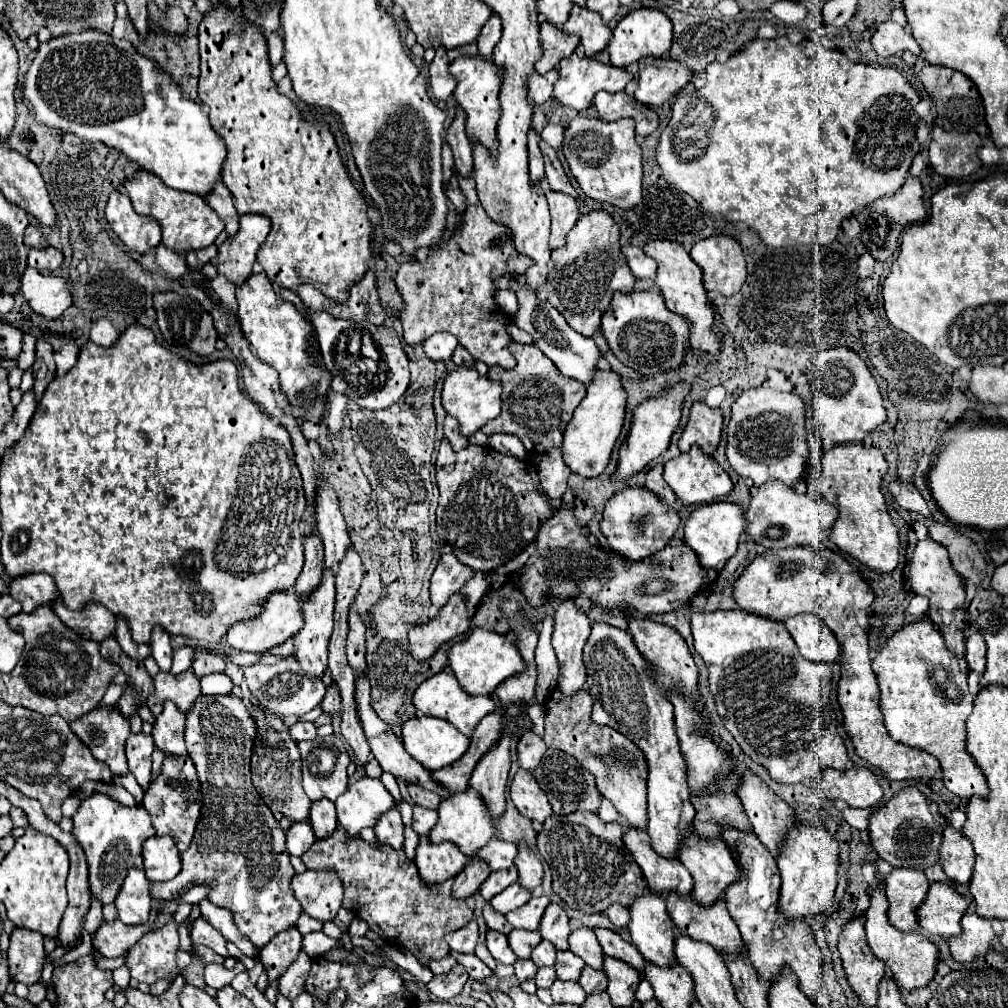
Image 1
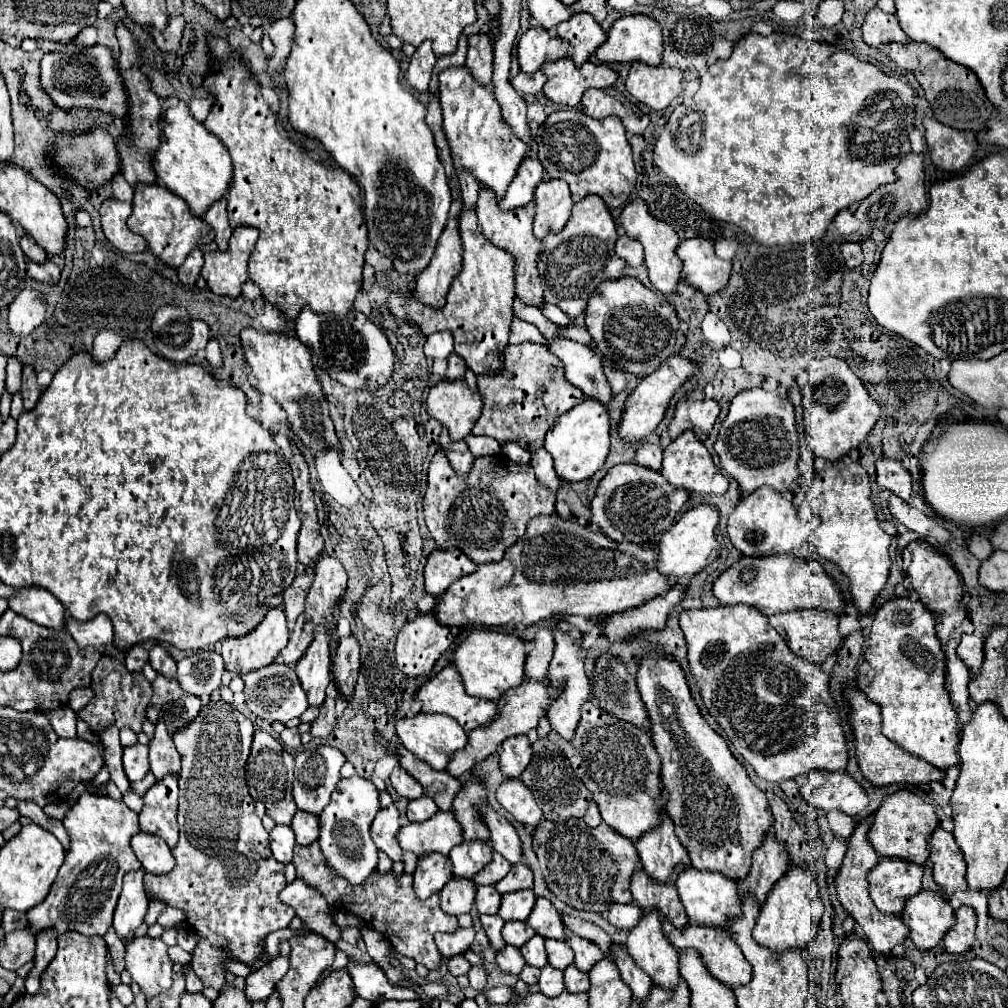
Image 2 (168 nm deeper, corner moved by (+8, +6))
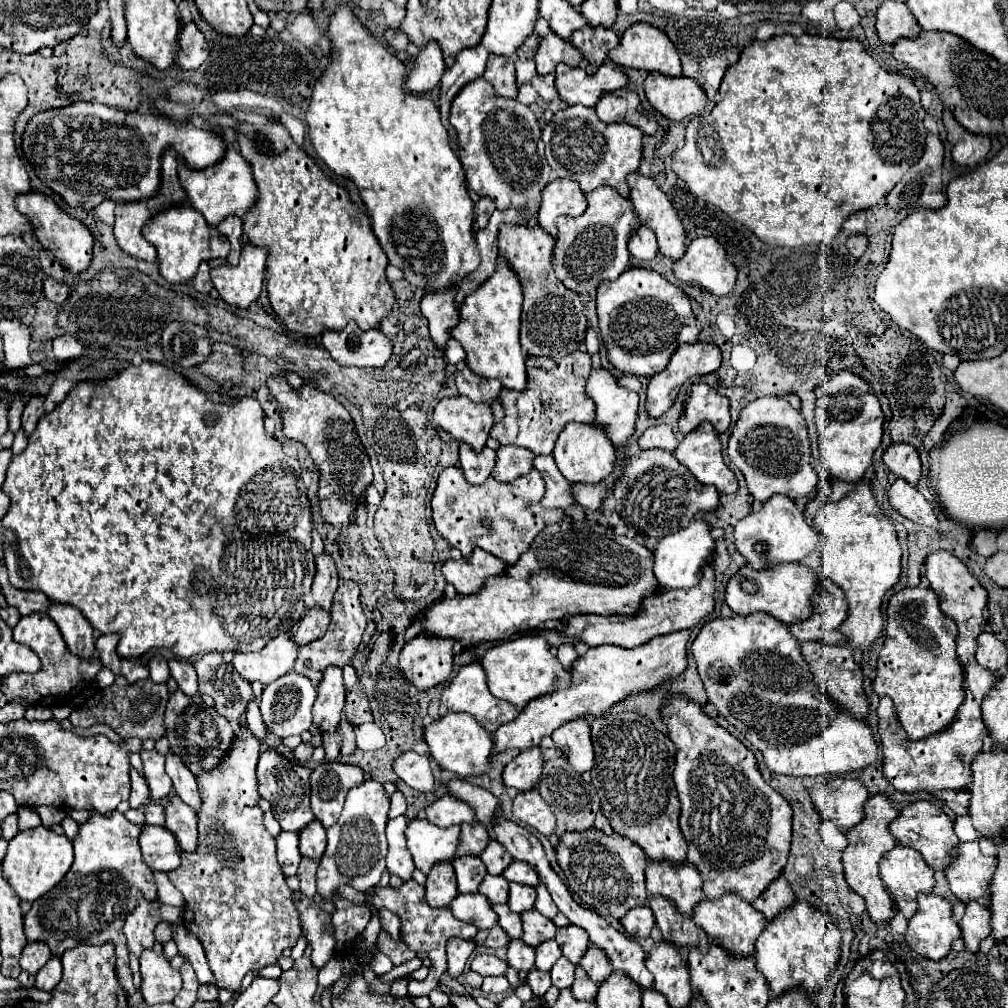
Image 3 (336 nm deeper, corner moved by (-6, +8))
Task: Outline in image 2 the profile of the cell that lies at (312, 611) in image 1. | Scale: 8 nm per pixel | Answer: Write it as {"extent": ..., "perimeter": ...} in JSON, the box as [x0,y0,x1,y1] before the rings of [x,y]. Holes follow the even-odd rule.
{"extent":[295,626,331,706],"perimeter":[[[317,626],[313,632],[313,642],[309,650],[301,656],[301,662],[295,664],[295,672],[301,680],[301,686],[307,692],[311,706],[321,706],[325,700],[325,688],[331,680],[331,658],[329,658],[329,636],[325,626]]]}

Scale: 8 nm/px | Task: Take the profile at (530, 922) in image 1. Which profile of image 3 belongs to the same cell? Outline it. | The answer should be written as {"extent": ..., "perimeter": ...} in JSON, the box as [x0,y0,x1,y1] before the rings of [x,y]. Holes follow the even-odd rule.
{"extent":[507,882,535,914],"perimeter":[[[515,882],[509,884],[509,900],[507,900],[507,906],[513,912],[521,914],[525,910],[533,910],[533,904],[535,904],[535,888],[533,886],[515,884]]]}

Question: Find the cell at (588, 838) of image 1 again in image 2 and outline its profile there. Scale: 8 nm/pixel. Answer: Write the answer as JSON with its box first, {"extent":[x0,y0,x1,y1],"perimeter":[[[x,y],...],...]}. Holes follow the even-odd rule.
{"extent":[533,818,641,914],"perimeter":[[[543,818],[533,832],[533,850],[539,858],[547,888],[565,904],[577,910],[601,914],[609,910],[611,904],[617,904],[617,902],[629,904],[633,900],[629,890],[631,874],[641,866],[637,858],[637,848],[627,838],[621,838],[621,834],[617,834],[611,826],[605,826],[605,822],[599,824],[597,828],[591,828],[591,826],[585,826],[583,818],[569,818],[569,822],[547,822]]]}

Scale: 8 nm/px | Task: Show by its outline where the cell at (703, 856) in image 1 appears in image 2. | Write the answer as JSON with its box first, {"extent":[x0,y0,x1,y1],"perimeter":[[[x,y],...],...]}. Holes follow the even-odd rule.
{"extent":[677,868,739,928],"perimeter":[[[685,868],[677,882],[679,898],[685,906],[687,918],[697,924],[709,924],[709,926],[723,926],[727,928],[727,918],[733,914],[739,914],[739,894],[737,894],[737,882],[731,878],[721,876],[719,872],[711,870],[697,870],[697,868]]]}

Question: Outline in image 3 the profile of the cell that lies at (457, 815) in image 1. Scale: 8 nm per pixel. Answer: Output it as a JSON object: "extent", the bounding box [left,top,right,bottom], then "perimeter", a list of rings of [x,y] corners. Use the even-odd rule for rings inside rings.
{"extent":[405,818,461,874],"perimeter":[[[425,818],[411,820],[405,836],[415,868],[419,868],[423,874],[429,874],[429,870],[437,862],[451,860],[459,844],[459,832],[461,832],[459,826],[437,828]]]}

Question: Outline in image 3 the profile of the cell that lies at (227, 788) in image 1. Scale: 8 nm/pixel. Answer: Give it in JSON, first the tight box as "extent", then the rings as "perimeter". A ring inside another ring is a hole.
{"extent":[167,724,301,992],"perimeter":[[[243,724],[231,752],[221,760],[219,768],[203,770],[197,778],[203,806],[199,812],[199,850],[193,854],[181,854],[181,866],[167,872],[173,886],[185,898],[185,926],[203,944],[207,964],[217,978],[217,988],[237,992],[243,976],[249,970],[261,970],[267,964],[275,964],[285,948],[293,948],[301,936],[299,912],[293,906],[293,892],[285,884],[285,876],[275,858],[275,838],[263,826],[263,812],[257,806],[257,758],[261,754],[261,742]]]}

